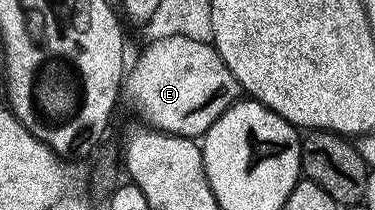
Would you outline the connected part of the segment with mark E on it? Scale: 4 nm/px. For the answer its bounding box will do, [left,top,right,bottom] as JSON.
[126,33,242,139]

